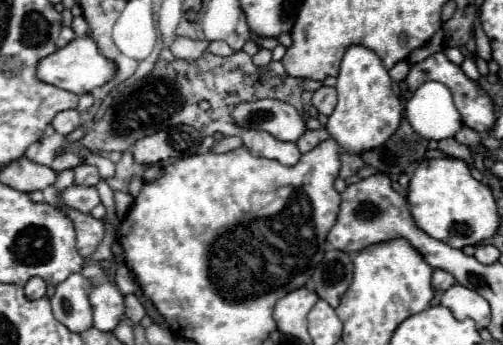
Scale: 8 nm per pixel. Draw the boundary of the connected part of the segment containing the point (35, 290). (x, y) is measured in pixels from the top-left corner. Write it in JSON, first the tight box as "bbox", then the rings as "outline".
{"bbox":[25,277,45,299],"outline":[[[31,277],[31,281],[25,285],[25,295],[29,299],[41,299],[45,295],[45,281],[41,277]]]}

